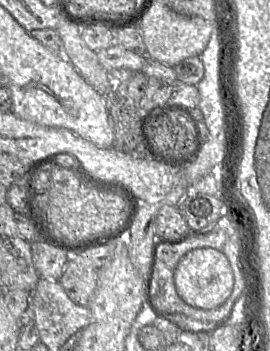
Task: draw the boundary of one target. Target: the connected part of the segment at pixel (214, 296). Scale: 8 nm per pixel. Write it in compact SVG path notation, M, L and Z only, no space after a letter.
M213 248L194 249L184 255L174 271L174 284L180 298L192 307L215 309L231 295L234 285L233 271L227 257Z

